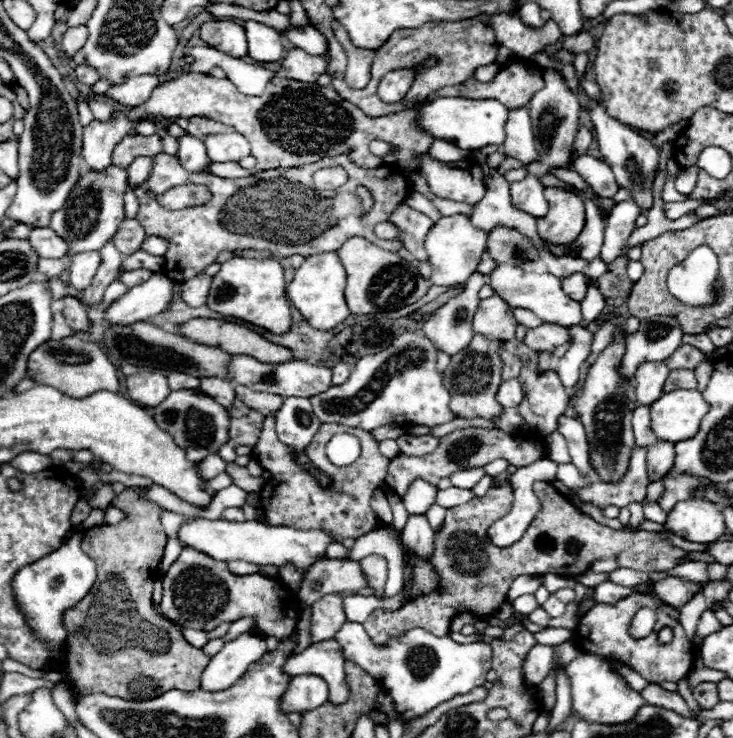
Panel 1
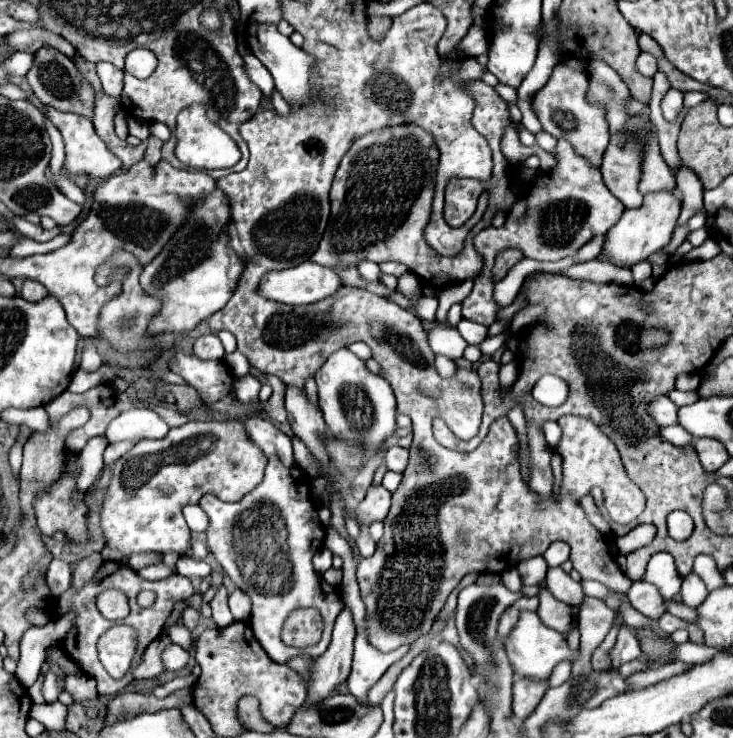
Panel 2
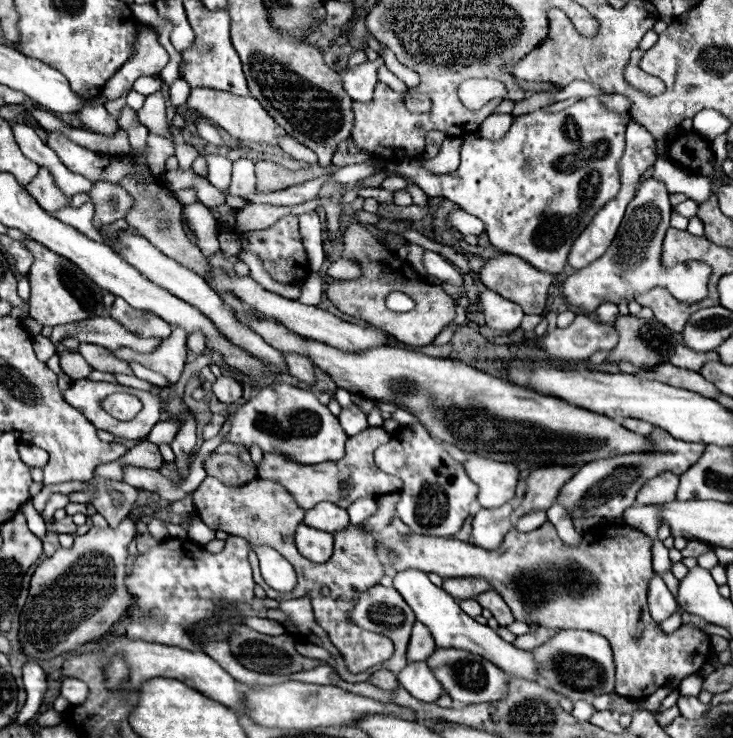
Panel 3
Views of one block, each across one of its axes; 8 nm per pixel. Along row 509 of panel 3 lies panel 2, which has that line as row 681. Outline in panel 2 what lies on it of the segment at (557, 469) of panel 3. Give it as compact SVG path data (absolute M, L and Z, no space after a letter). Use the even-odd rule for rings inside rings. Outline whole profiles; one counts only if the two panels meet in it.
M520 678L514 682L514 700L512 700L512 712L516 722L526 720L530 712L538 706L538 700L542 700L544 692L548 690L548 680L526 680Z

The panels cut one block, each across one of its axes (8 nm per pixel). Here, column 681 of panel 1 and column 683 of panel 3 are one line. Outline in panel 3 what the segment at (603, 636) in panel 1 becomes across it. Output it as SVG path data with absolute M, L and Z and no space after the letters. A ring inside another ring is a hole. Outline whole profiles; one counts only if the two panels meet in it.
M546 522L542 528L534 530L534 532L528 532L528 534L522 534L522 532L508 532L504 542L500 544L498 550L494 552L488 552L488 550L482 550L474 544L468 544L468 542L460 542L460 540L454 540L454 538L438 538L438 536L418 536L418 534L410 534L410 536L392 536L392 538L384 538L380 544L386 548L388 552L388 562L396 568L396 570L408 570L408 568L414 568L414 570L422 570L426 574L434 572L442 578L484 578L488 584L492 584L492 588L506 600L506 604L512 608L514 612L514 618L518 622L526 622L526 624L538 624L538 626L544 626L544 628L552 628L552 630L590 630L590 632L596 632L600 636L604 636L610 644L612 644L612 652L614 652L614 664L616 664L616 692L622 694L622 696L630 696L630 698L648 698L650 694L654 694L658 688L662 688L664 684L672 682L672 680L684 680L692 674L696 674L702 664L706 664L706 660L712 656L712 642L710 642L710 636L706 632L700 632L696 630L694 626L680 626L678 630L674 630L672 634L666 634L660 624L656 620L652 620L650 616L650 610L648 610L648 602L646 602L646 592L648 592L648 580L652 578L652 540L642 534L640 530L632 528L632 526L602 526L602 532L628 532L628 534L618 534L618 536L612 536L612 538L602 538L598 542L580 542L578 546L566 546L558 534L556 534L556 528Z

